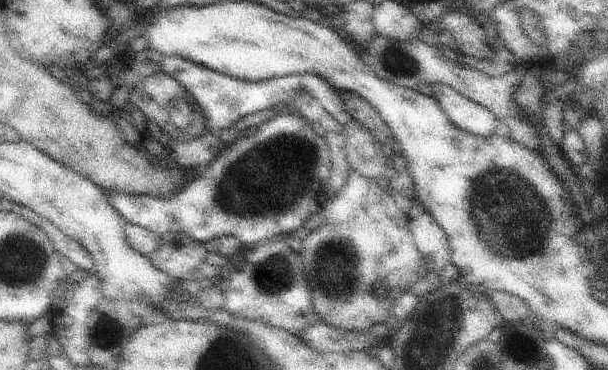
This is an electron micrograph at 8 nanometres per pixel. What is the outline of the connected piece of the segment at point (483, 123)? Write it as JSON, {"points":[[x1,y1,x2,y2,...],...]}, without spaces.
{"points":[[434,83,430,85,430,89,432,89,432,97,436,99,444,115,460,131,468,131,470,135,478,135,478,137,488,137,496,133,496,127,500,123,490,111,476,105,474,101,468,101,466,97,462,97,460,93,456,93,444,83]]}

